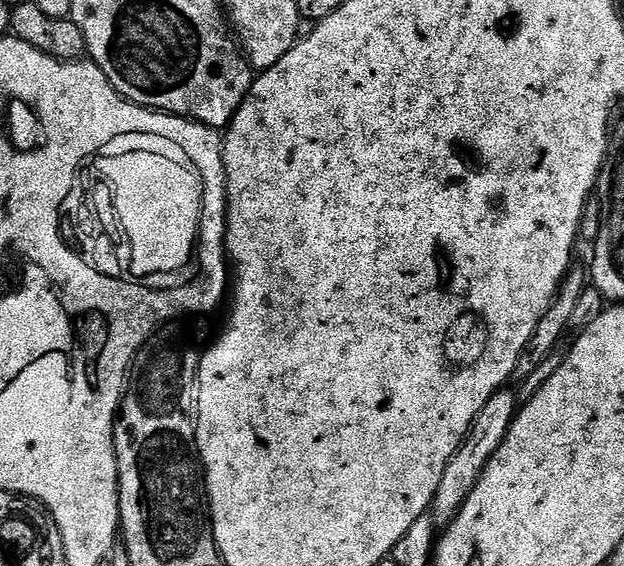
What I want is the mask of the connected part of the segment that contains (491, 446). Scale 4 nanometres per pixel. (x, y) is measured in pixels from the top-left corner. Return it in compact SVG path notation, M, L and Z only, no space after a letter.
M510 388L498 390L488 400L488 404L484 404L484 408L480 408L476 420L470 425L470 433L462 442L462 447L454 453L452 460L448 460L448 464L444 468L444 476L440 476L440 488L436 488L432 507L435 527L449 526L451 520L458 515L460 508L468 500L472 488L480 480L488 460L492 460L496 448L500 448L500 444L504 444L504 436L508 436L508 428L519 409L518 395L513 389L510 391Z

